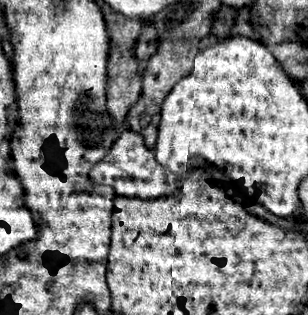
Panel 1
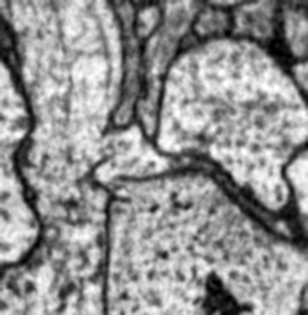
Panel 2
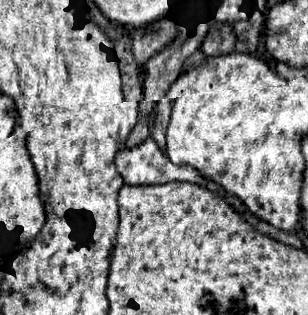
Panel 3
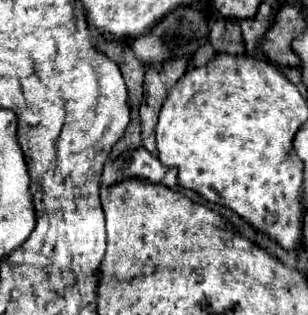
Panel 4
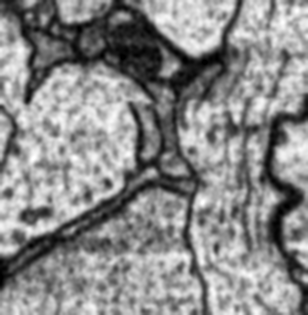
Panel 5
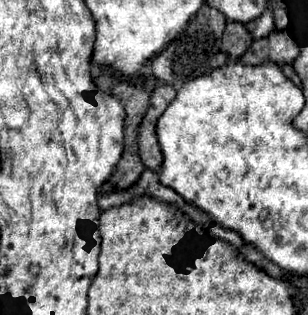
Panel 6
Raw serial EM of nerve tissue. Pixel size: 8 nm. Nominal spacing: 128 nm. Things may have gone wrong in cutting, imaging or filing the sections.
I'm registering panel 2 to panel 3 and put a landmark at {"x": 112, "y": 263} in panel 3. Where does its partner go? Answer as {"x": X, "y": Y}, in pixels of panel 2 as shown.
{"x": 105, "y": 281}

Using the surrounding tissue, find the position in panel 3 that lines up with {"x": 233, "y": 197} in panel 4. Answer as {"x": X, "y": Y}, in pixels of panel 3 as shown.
{"x": 241, "y": 195}

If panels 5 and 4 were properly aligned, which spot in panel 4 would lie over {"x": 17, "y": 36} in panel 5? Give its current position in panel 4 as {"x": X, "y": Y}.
{"x": 300, "y": 25}

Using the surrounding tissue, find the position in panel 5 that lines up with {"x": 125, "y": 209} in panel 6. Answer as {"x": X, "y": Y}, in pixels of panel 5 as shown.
{"x": 169, "y": 207}

